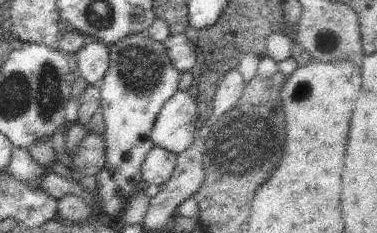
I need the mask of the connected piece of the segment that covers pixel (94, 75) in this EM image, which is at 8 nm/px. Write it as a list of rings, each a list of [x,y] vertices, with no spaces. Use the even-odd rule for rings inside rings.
[[[96,39],[78,51],[77,59],[76,75],[89,84],[101,83],[110,62],[110,46]]]

